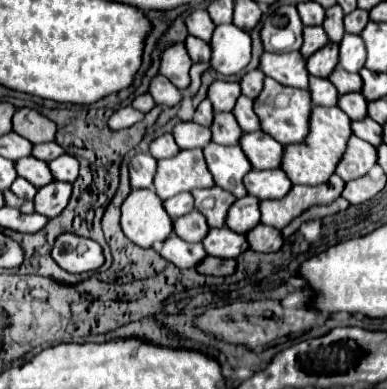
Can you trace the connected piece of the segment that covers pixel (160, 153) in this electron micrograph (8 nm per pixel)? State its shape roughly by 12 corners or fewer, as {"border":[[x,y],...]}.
{"border":[[171,133],[151,141],[149,151],[155,159],[177,155]]}

